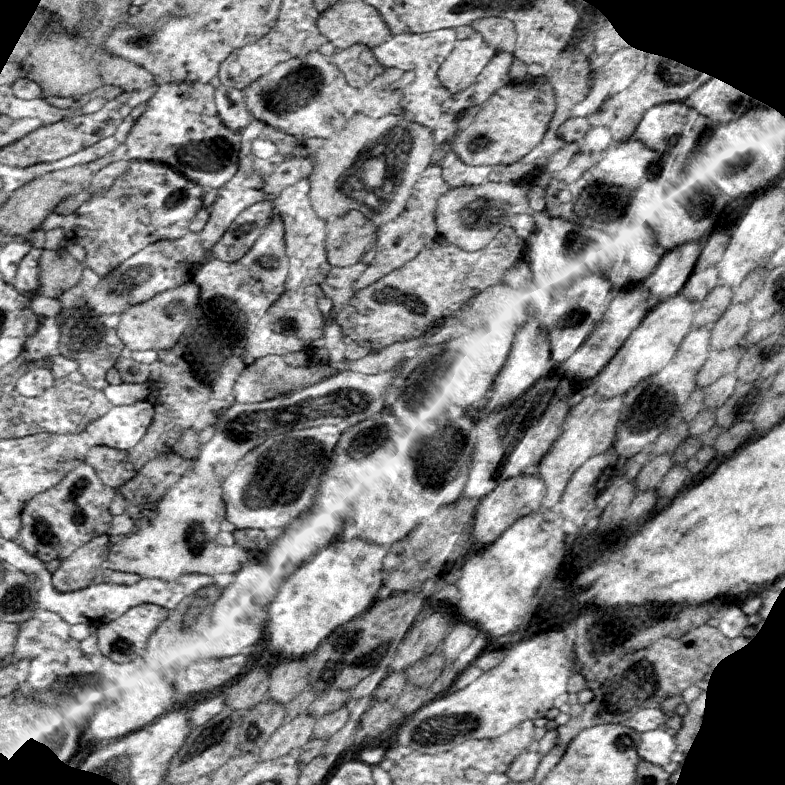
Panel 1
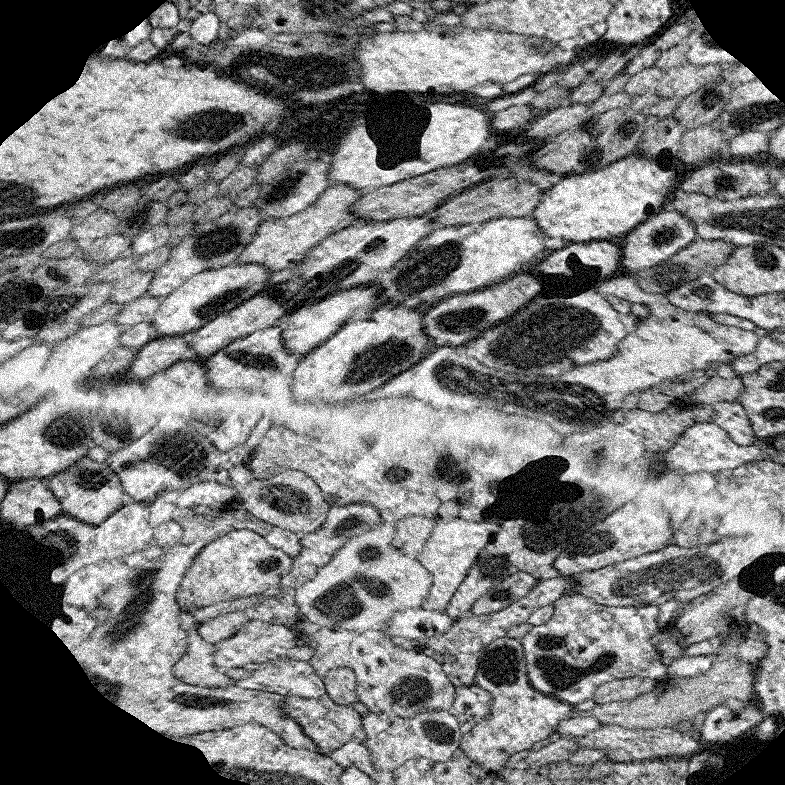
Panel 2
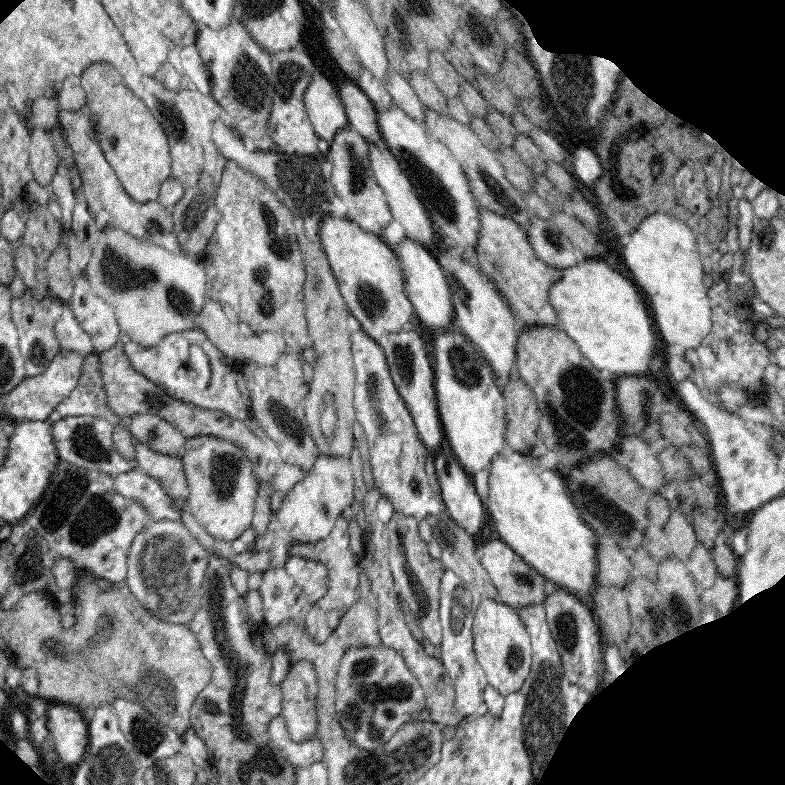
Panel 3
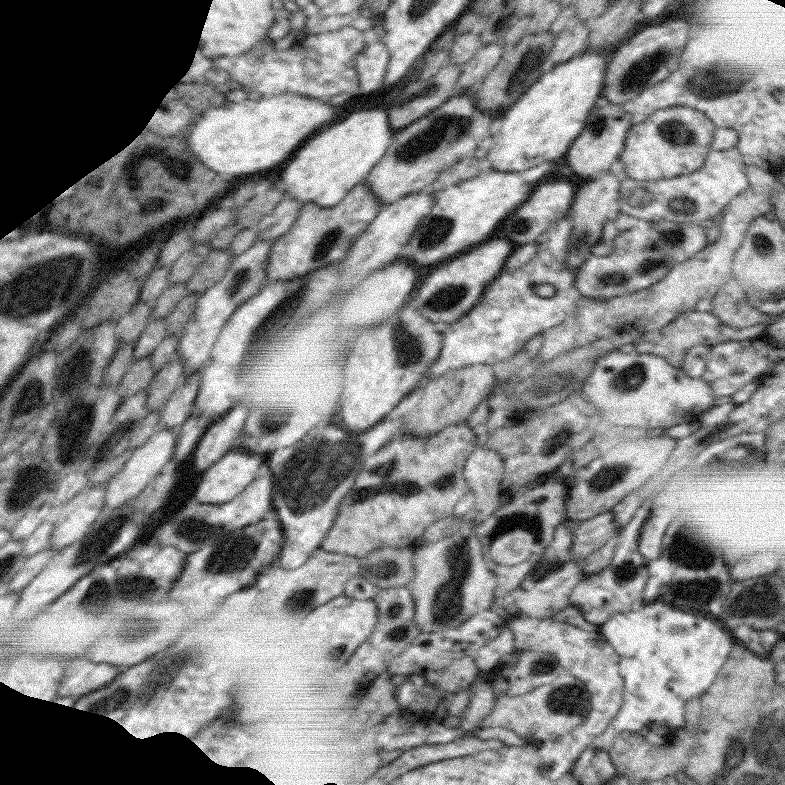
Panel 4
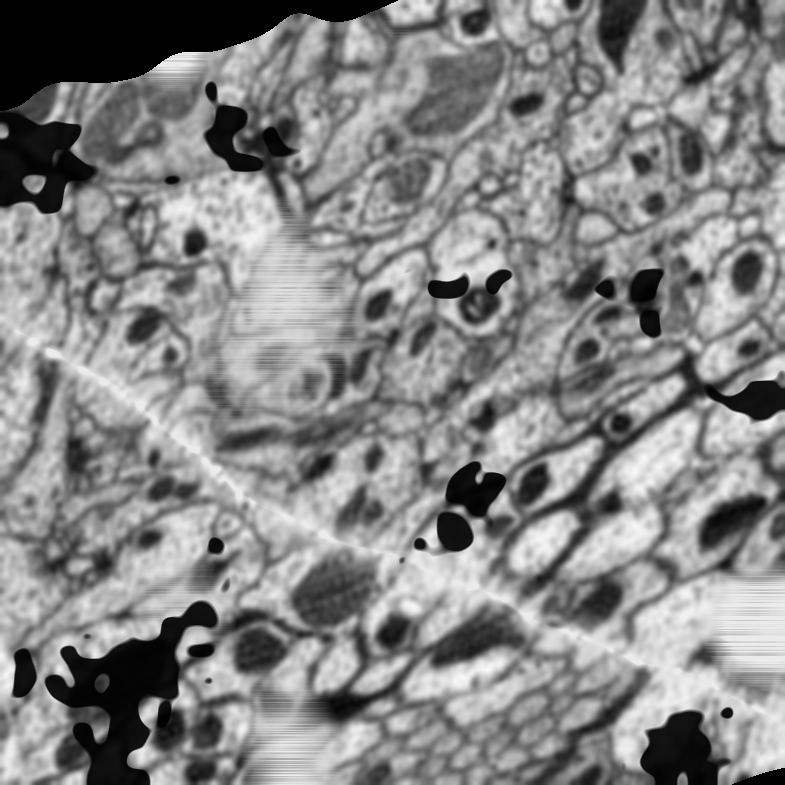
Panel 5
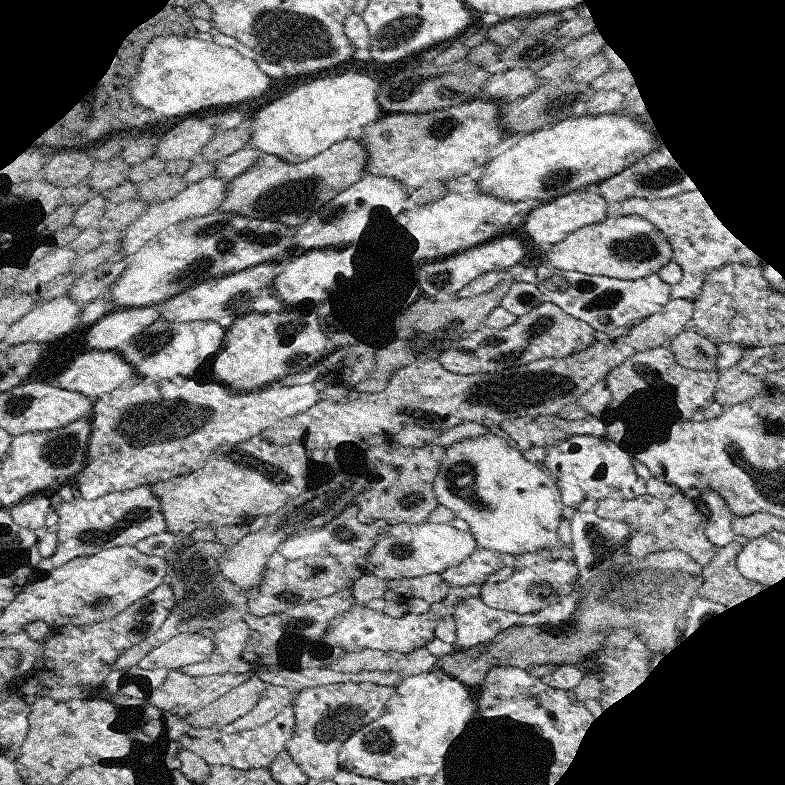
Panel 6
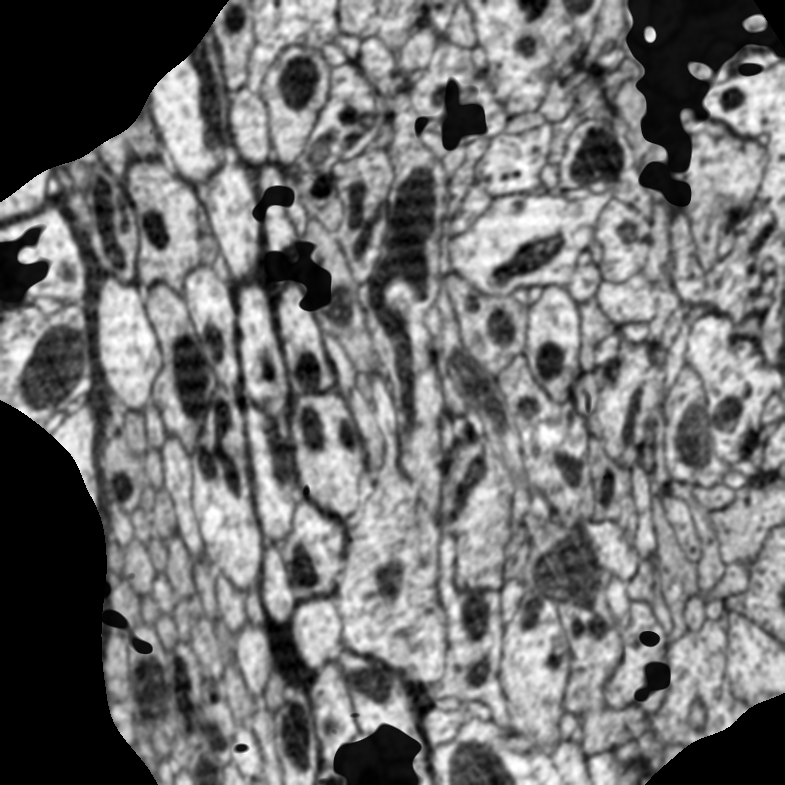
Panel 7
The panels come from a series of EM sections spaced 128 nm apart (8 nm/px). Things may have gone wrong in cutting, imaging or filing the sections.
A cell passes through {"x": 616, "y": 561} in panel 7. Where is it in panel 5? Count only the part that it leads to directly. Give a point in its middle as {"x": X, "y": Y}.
{"x": 193, "y": 396}

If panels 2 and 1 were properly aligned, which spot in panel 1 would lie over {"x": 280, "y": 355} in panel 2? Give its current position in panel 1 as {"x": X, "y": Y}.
{"x": 536, "y": 345}

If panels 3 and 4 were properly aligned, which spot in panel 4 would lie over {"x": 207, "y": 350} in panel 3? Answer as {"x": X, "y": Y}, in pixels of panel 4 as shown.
{"x": 497, "y": 529}

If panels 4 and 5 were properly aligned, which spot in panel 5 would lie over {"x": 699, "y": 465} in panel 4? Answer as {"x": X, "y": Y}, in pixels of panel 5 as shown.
{"x": 401, "y": 212}

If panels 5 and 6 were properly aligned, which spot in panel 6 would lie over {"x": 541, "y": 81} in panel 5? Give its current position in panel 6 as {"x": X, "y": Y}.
{"x": 690, "y": 528}

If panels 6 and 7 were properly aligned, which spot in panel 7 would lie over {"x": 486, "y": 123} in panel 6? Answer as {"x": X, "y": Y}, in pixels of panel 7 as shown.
{"x": 156, "y": 195}

